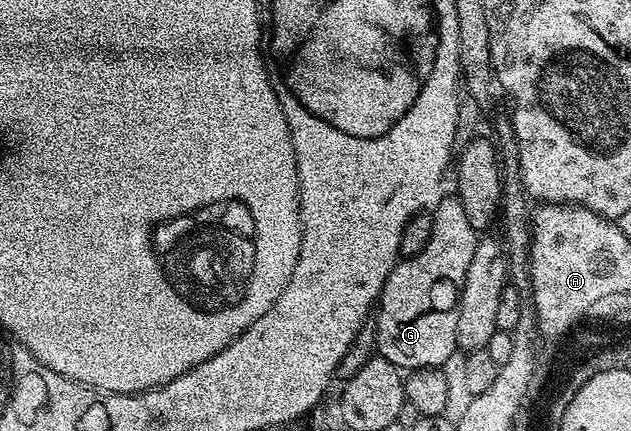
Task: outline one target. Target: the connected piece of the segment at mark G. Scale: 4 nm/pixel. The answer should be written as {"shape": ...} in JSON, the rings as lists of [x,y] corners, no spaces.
{"shape":[[[456,194],[443,196],[436,201],[431,212],[433,217],[431,242],[427,242],[427,246],[423,246],[419,254],[398,259],[375,305],[376,351],[402,370],[439,368],[448,365],[447,362],[452,358],[453,352],[458,351],[457,302],[461,298],[461,287],[467,278],[467,270],[471,270],[471,258],[475,258],[479,232],[471,226],[467,210],[463,210],[461,197]]]}

